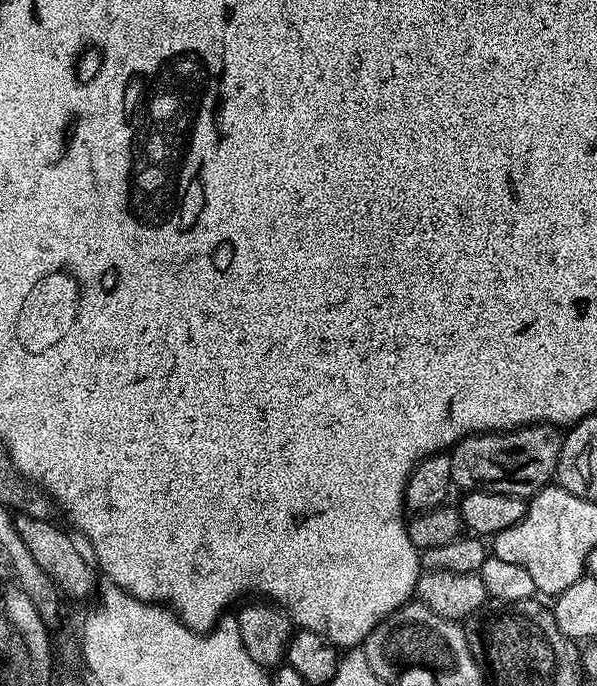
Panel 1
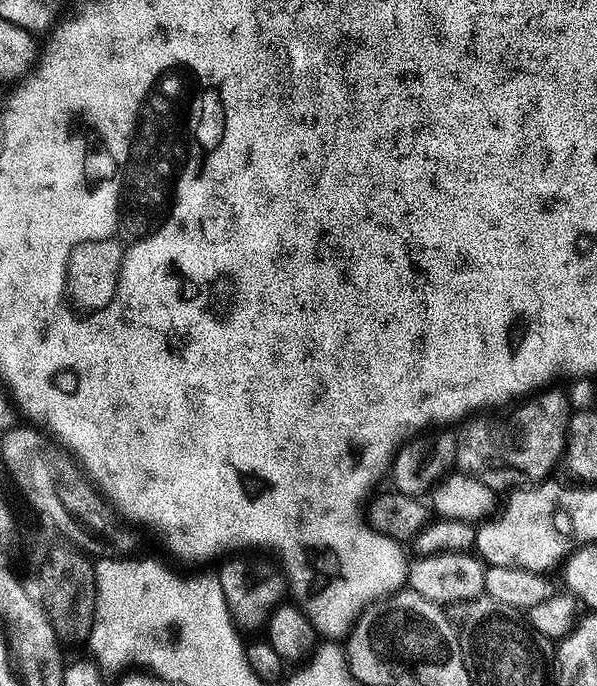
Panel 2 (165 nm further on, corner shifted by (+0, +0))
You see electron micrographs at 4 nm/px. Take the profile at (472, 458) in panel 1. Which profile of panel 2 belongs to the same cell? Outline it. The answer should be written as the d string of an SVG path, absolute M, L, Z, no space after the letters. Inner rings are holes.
M556 386L545 387L515 406L488 410L465 419L456 432L459 471L497 490L515 490L549 479L553 475L552 467L561 463L567 449L568 423L574 413L567 394L552 387Z

